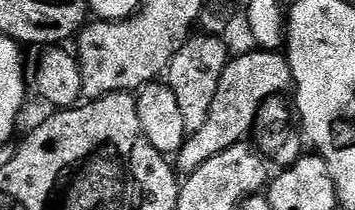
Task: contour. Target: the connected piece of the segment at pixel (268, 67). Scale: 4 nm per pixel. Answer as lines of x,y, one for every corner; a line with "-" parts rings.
254,50
243,52
240,56
232,55
221,74
221,82
217,86
217,94
213,94
213,106
209,110
209,118
205,118
205,126
201,130
190,133
177,153
177,168
180,173
189,174
207,162
213,154
219,154
233,144
238,144
243,136
255,126
259,109
271,97
278,97
283,91
292,87
291,67
282,51
268,52

